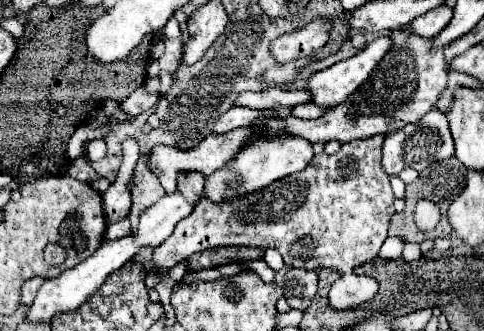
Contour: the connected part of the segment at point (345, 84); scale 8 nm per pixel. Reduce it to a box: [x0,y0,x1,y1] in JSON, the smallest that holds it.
[308,36,390,110]

